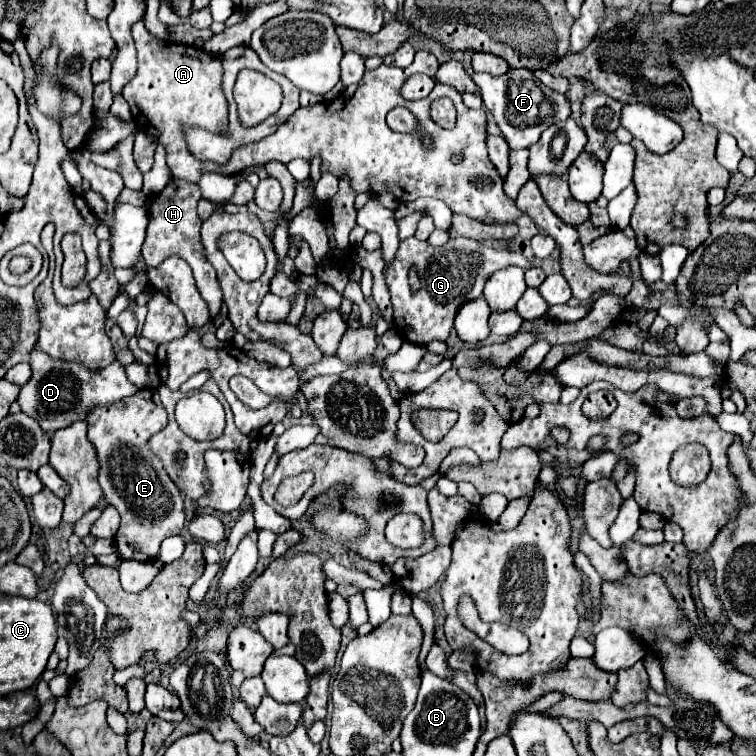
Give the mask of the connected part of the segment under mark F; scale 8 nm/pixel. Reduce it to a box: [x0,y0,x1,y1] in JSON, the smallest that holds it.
[472,68,572,148]

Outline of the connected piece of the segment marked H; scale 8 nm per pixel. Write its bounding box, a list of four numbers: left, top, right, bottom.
[142,180,222,320]

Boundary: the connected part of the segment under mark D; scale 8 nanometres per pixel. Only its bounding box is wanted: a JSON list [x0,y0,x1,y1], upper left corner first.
[18,348,138,434]

